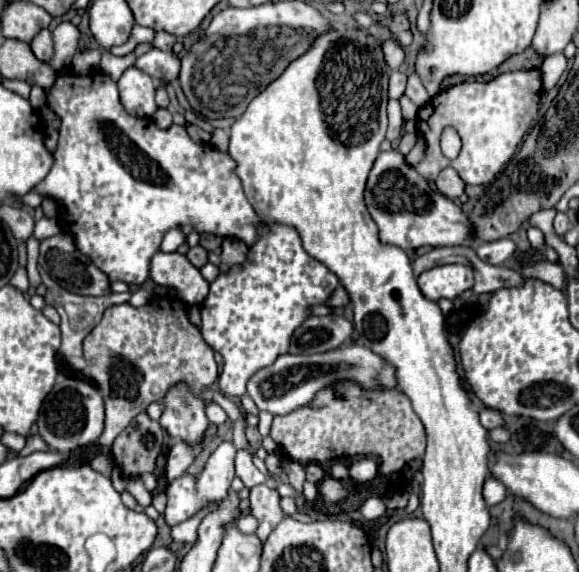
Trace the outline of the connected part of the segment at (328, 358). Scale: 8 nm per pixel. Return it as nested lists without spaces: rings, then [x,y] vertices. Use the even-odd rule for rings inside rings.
[[[357,342],[351,346],[343,344],[341,348],[313,356],[281,354],[271,366],[265,366],[251,378],[251,382],[247,384],[247,394],[253,398],[259,410],[267,410],[277,416],[277,414],[289,414],[291,410],[305,406],[307,402],[311,402],[317,390],[343,378],[359,382],[365,390],[373,390],[375,386],[383,386],[383,388],[397,386],[395,368],[383,362],[383,358],[379,358],[377,354],[371,354],[371,350],[367,350]]]

